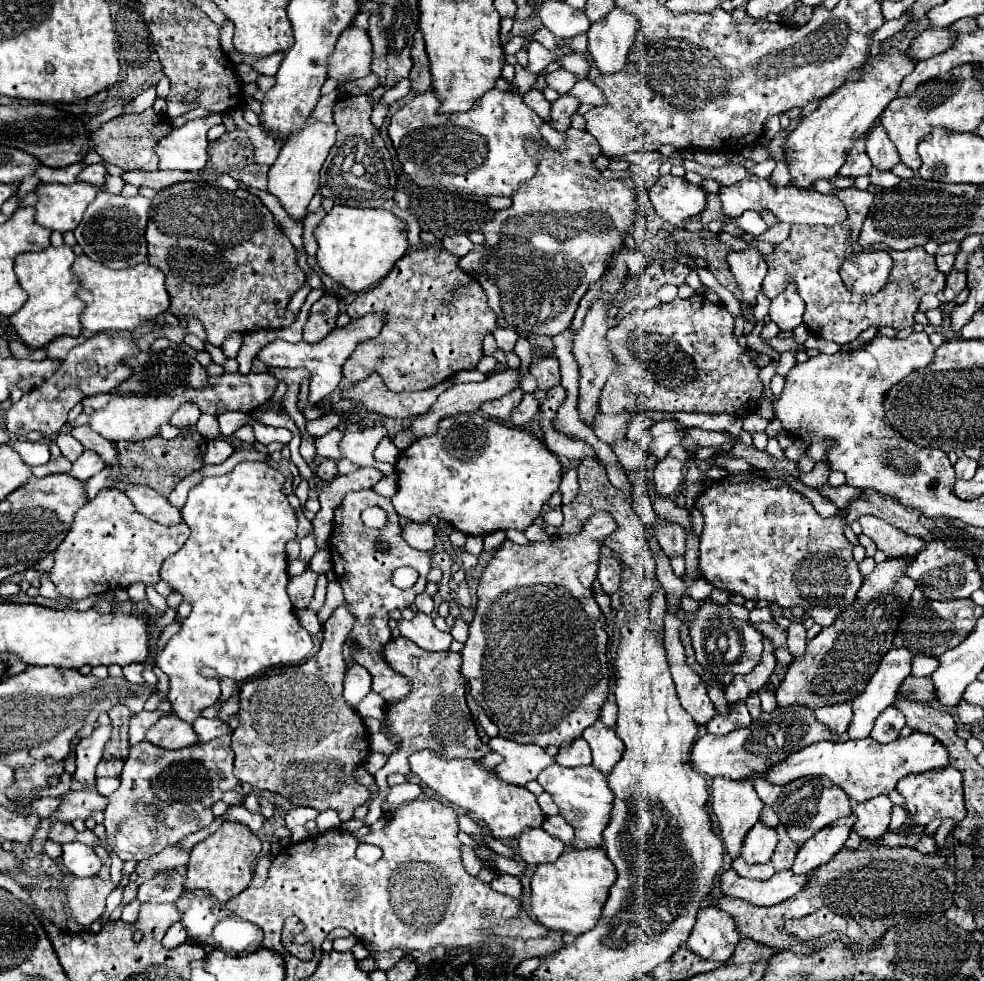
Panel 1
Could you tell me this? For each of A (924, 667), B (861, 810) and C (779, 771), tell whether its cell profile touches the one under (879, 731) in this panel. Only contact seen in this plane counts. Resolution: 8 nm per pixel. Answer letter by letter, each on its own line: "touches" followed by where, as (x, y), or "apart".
A: apart
B: apart
C: touches (881, 742)

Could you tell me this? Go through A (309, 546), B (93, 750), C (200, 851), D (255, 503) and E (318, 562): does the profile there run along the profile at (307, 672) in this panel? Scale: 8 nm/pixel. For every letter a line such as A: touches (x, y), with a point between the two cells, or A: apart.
A: apart
B: apart
C: apart
D: touches (277, 665)
E: apart

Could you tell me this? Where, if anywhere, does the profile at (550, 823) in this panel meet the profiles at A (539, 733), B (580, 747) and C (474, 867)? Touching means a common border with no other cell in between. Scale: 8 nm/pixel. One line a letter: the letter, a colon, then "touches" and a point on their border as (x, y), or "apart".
A: apart
B: apart
C: apart

